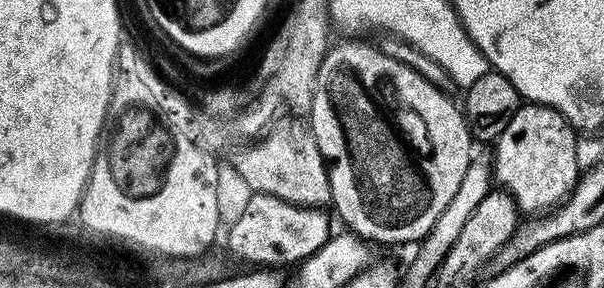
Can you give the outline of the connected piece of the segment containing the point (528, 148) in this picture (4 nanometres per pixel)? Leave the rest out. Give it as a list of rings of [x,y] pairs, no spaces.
[[[524,103],[512,115],[508,127],[493,142],[493,180],[514,197],[519,210],[526,215],[538,215],[569,197],[578,182],[577,163],[579,134],[556,111],[547,105]]]

